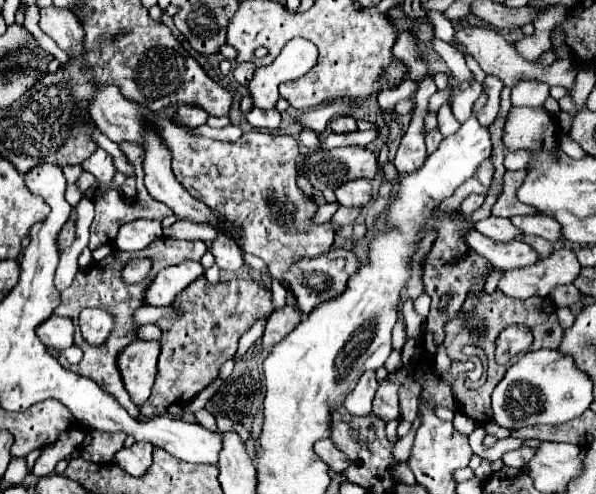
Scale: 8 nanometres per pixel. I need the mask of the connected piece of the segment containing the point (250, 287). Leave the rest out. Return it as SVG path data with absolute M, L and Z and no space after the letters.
M206 277L192 281L178 293L172 307L178 311L176 319L158 319L162 329L158 373L152 395L140 407L144 417L164 415L170 405L188 405L210 381L220 373L220 367L236 355L238 339L262 317L274 311L270 289L260 287L250 279L230 279L222 283L208 283Z

